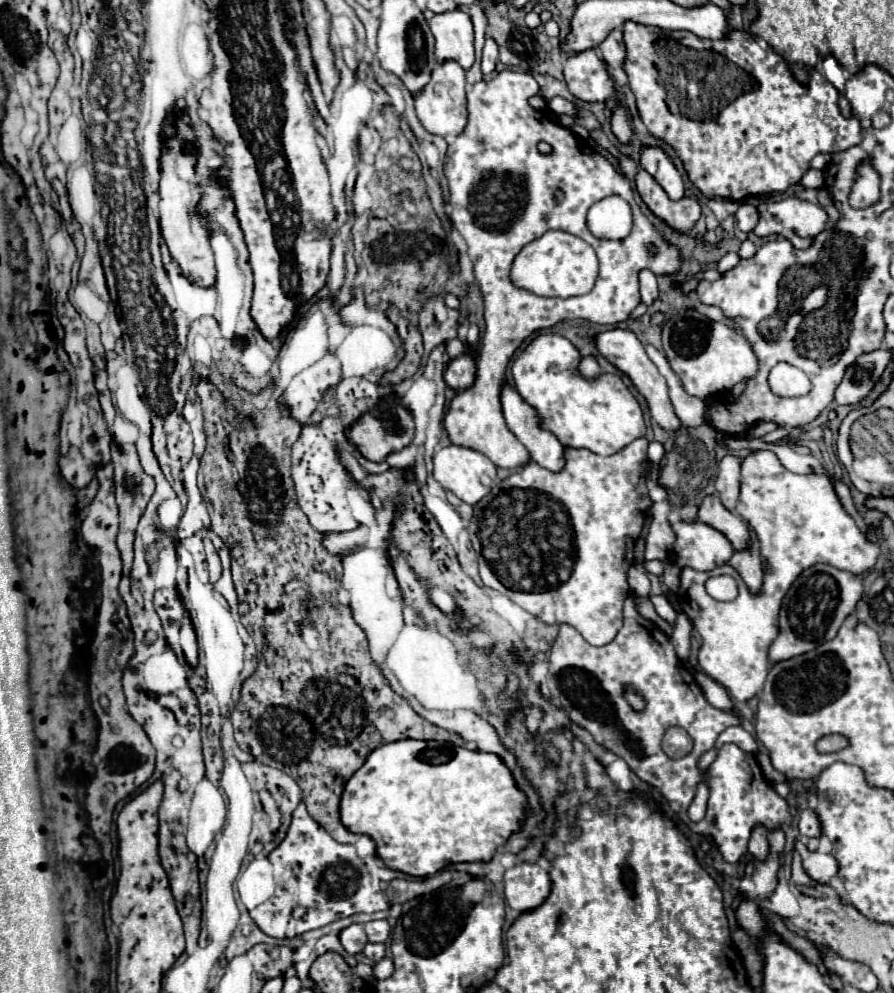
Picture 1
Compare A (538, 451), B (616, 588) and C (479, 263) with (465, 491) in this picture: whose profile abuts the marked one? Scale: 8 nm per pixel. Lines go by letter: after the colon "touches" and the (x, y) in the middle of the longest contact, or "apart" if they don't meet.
A: apart
B: touches (488, 492)
C: touches (479, 451)

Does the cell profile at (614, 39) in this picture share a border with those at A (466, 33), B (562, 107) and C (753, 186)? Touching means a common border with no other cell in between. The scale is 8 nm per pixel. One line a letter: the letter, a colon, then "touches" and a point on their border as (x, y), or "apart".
A: apart
B: apart
C: touches (624, 47)

